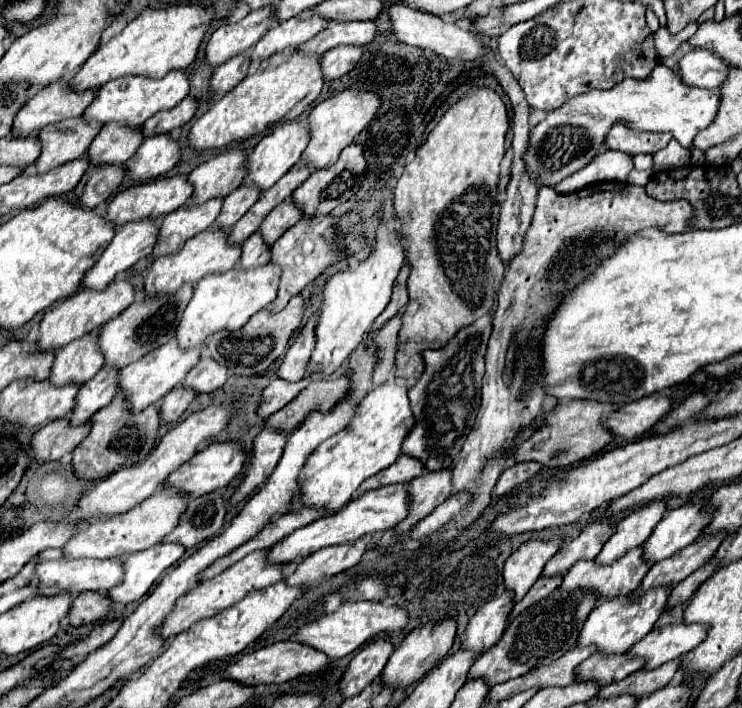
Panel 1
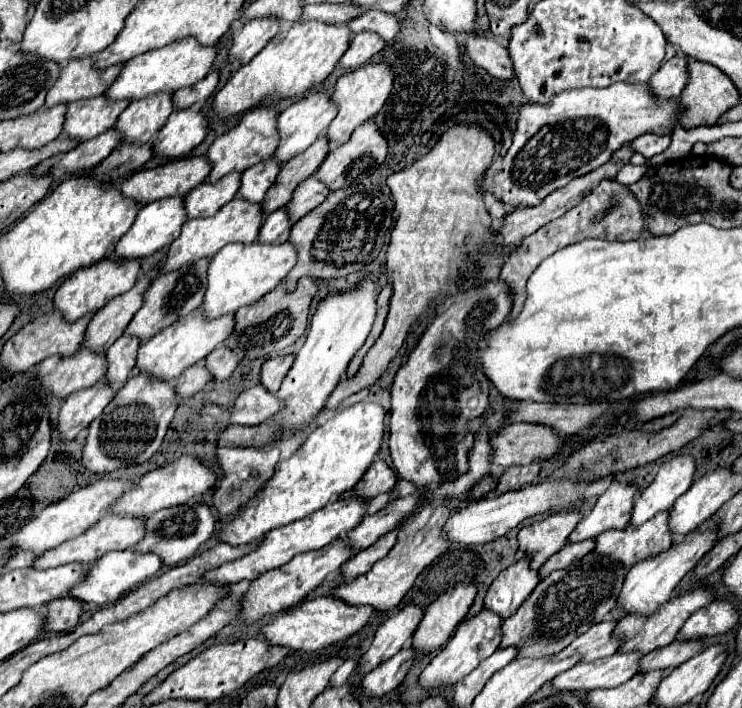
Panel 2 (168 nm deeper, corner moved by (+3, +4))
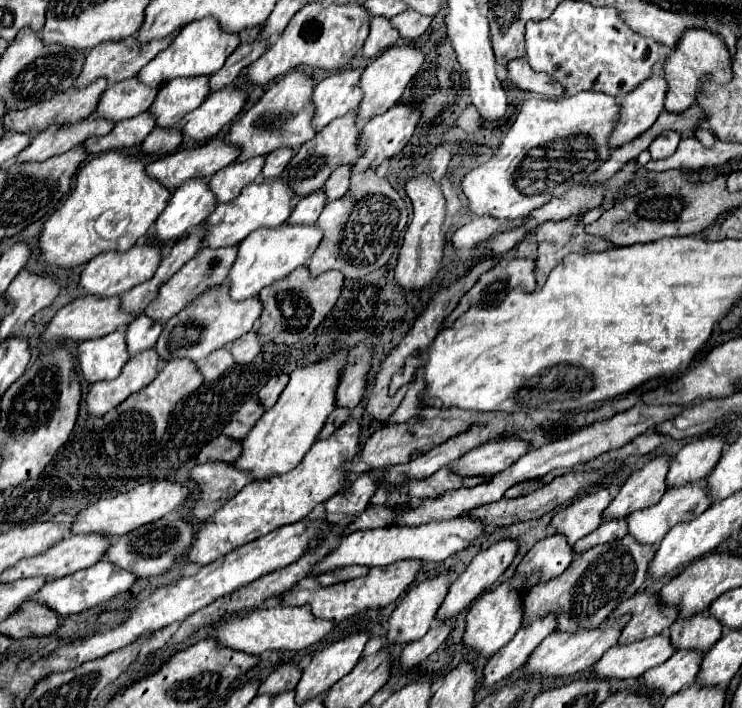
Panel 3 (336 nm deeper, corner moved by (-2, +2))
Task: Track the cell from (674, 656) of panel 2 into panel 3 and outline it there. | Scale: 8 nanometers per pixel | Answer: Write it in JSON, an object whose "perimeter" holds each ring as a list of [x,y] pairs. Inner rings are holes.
{"perimeter":[[[702,611],[696,619],[674,621],[670,627],[670,637],[676,649],[708,651],[722,637],[722,623],[716,623],[708,611]]]}

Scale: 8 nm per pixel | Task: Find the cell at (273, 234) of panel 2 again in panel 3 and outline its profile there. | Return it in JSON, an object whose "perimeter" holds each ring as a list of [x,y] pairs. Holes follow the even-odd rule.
{"perimeter":[[[324,189],[320,191],[314,191],[312,195],[306,195],[298,201],[298,205],[294,207],[288,223],[316,223],[316,219],[320,217],[322,209],[326,205],[326,195],[324,195]]]}

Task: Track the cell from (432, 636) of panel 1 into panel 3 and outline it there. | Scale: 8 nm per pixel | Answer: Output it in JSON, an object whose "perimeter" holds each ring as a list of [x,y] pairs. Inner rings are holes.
{"perimeter":[[[502,539],[490,545],[486,551],[480,551],[464,573],[450,585],[450,591],[438,611],[438,619],[448,619],[464,611],[472,599],[480,597],[486,587],[492,587],[494,581],[508,569],[518,551],[518,541]]]}

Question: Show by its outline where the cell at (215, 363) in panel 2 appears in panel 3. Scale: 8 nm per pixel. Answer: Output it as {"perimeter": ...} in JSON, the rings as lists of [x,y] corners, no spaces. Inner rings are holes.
{"perimeter":[[[250,331],[250,333],[242,335],[240,339],[236,339],[234,343],[230,343],[230,353],[234,355],[236,363],[250,363],[258,355],[260,347],[262,347],[262,343],[260,343],[256,331]]]}

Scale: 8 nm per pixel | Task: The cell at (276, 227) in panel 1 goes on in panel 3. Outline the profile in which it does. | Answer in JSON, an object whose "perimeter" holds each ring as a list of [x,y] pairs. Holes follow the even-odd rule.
{"perimeter":[[[352,163],[348,165],[340,165],[328,179],[328,183],[324,185],[324,191],[328,195],[328,201],[340,199],[348,193],[350,189],[350,177],[352,177]]]}

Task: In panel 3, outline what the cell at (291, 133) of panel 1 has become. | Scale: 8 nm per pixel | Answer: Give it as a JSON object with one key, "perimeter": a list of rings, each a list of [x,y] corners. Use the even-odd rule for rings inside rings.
{"perimeter":[[[342,69],[322,79],[314,89],[316,113],[312,125],[316,131],[326,127],[336,117],[356,111],[364,93],[360,91],[360,75],[364,69]]]}

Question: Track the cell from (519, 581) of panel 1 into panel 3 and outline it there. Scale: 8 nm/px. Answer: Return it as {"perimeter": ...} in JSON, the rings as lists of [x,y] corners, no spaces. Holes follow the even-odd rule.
{"perimeter":[[[598,485],[596,491],[590,491],[576,499],[570,507],[560,509],[550,527],[556,533],[564,533],[568,543],[576,543],[584,535],[592,533],[602,523],[602,513],[612,501],[612,491],[606,485]]]}

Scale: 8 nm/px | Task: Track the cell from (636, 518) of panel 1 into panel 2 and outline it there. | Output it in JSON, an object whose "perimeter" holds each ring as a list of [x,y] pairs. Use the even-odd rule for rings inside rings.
{"perimeter":[[[677,455],[659,467],[655,481],[635,499],[629,527],[641,527],[645,521],[661,511],[669,511],[679,495],[683,495],[695,473],[695,459],[691,455]]]}

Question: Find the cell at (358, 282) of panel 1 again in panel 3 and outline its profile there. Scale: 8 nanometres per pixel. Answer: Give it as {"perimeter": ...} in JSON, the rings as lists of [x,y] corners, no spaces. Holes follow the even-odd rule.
{"perimeter":[[[344,351],[336,353],[328,361],[296,369],[290,375],[290,383],[282,391],[278,403],[268,409],[252,427],[252,431],[248,431],[248,435],[242,439],[242,453],[232,463],[238,467],[238,471],[250,473],[252,481],[264,481],[268,477],[288,473],[302,461],[324,427],[326,417],[334,411],[334,395],[340,379],[338,375],[346,363],[346,355],[348,353]]]}

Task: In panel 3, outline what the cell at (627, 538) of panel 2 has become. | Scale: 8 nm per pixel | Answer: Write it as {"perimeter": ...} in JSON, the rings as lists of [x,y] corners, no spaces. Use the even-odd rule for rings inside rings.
{"perimeter":[[[700,479],[700,483],[688,483],[688,487],[672,487],[672,491],[664,493],[660,503],[652,505],[644,511],[636,511],[628,517],[630,535],[634,535],[640,543],[658,543],[660,539],[664,539],[668,529],[672,529],[676,523],[690,521],[692,517],[696,517],[700,513],[698,511],[698,497],[700,497],[700,511],[704,511],[704,507],[708,507],[712,503],[708,499],[708,493],[704,491],[704,479]]]}

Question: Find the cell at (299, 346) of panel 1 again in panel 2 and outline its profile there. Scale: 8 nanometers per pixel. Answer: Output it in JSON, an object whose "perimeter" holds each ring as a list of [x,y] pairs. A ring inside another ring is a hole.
{"perimeter":[[[287,355],[287,357],[275,357],[263,363],[261,369],[261,385],[265,385],[271,393],[277,393],[285,373],[289,373],[291,365],[295,361],[295,355]]]}

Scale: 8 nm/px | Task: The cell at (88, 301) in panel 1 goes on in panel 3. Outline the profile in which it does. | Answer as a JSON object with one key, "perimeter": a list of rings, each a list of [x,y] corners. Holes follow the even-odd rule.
{"perimeter":[[[144,243],[144,245],[134,245],[132,251],[124,251],[124,255],[116,255],[116,251],[104,251],[104,255],[96,255],[92,263],[86,265],[86,269],[80,275],[80,291],[88,295],[102,295],[102,297],[112,297],[112,295],[122,295],[136,287],[138,283],[150,279],[158,265],[162,261],[162,253],[156,247],[156,243]]]}

